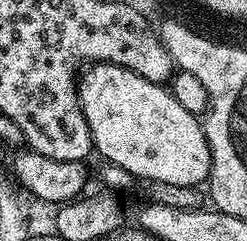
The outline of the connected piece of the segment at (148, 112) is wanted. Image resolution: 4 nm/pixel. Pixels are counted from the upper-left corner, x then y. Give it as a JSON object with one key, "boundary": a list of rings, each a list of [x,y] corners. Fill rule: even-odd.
{"boundary":[[[101,61],[89,64],[79,74],[78,88],[82,115],[86,115],[95,152],[100,152],[107,164],[118,166],[144,183],[157,181],[196,187],[207,182],[210,151],[201,118],[186,111],[186,107],[182,107],[182,103],[178,103],[178,99],[174,99],[174,95],[164,85],[142,79],[142,75],[121,65]]]}

